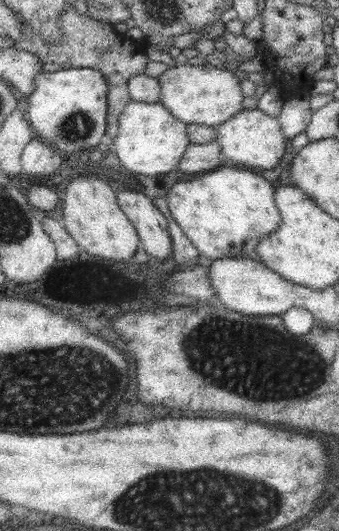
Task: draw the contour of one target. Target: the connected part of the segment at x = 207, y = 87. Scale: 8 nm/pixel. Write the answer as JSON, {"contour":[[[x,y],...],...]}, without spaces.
{"contour":[[[190,61],[170,67],[156,78],[161,88],[159,103],[165,106],[174,118],[187,125],[194,123],[215,128],[242,108],[240,81],[231,71]]]}

